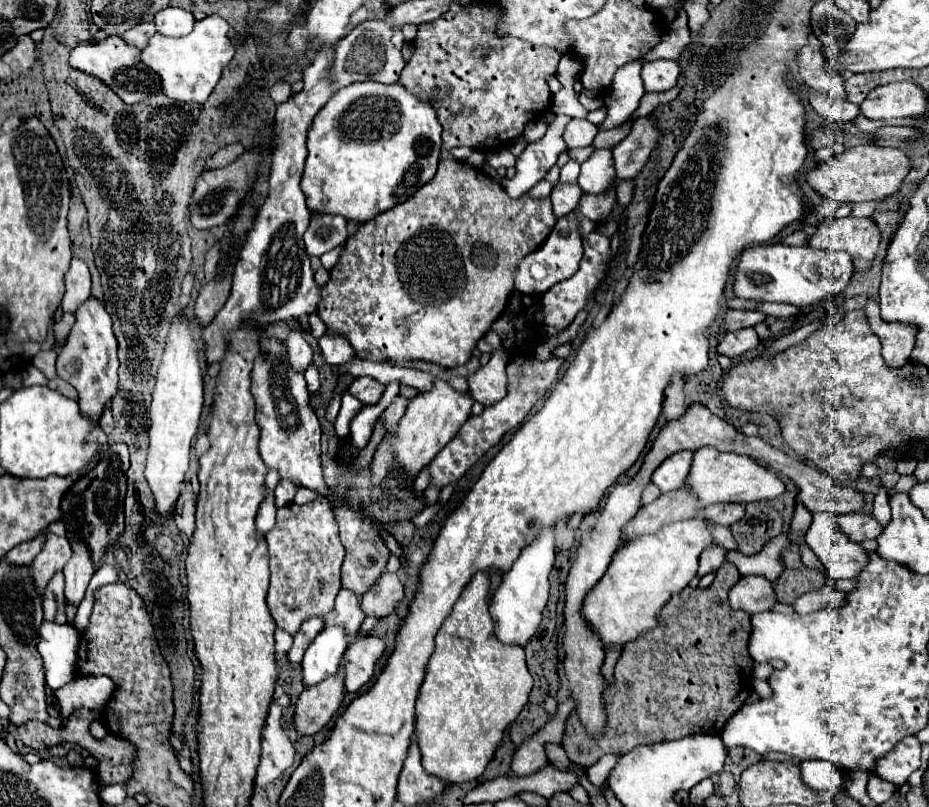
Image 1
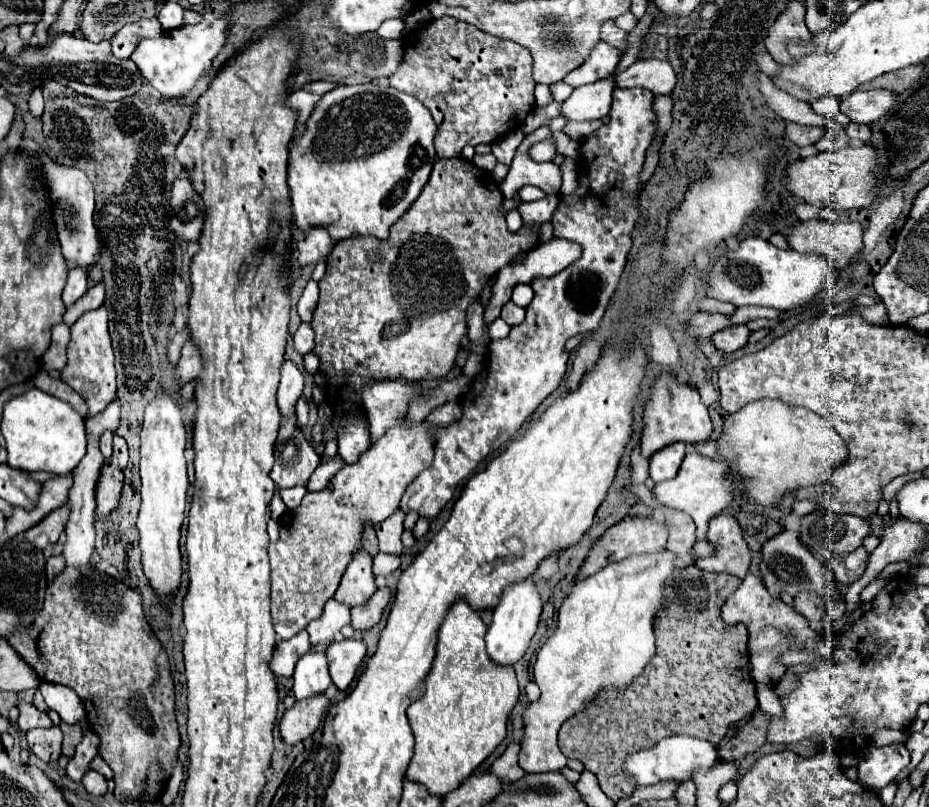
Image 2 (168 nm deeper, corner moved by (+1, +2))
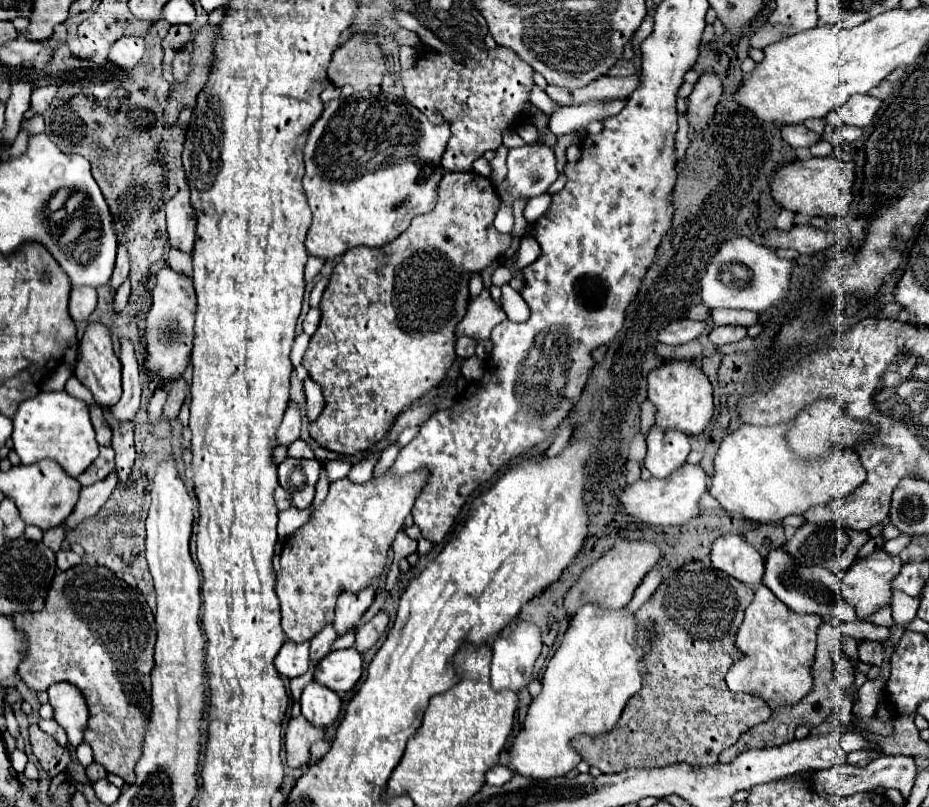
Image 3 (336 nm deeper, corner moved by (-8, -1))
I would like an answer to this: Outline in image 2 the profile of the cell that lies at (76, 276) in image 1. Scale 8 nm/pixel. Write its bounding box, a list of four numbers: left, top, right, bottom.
[62,267,88,307]

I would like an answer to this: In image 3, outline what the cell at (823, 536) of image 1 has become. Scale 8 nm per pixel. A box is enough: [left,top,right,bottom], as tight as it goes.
[839,550,903,620]

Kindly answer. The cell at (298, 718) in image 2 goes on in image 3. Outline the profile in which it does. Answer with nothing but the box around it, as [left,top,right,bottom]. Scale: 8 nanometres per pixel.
[285,716,325,768]

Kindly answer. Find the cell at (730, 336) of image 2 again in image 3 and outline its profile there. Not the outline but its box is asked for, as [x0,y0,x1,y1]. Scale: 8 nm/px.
[709,326,747,346]

